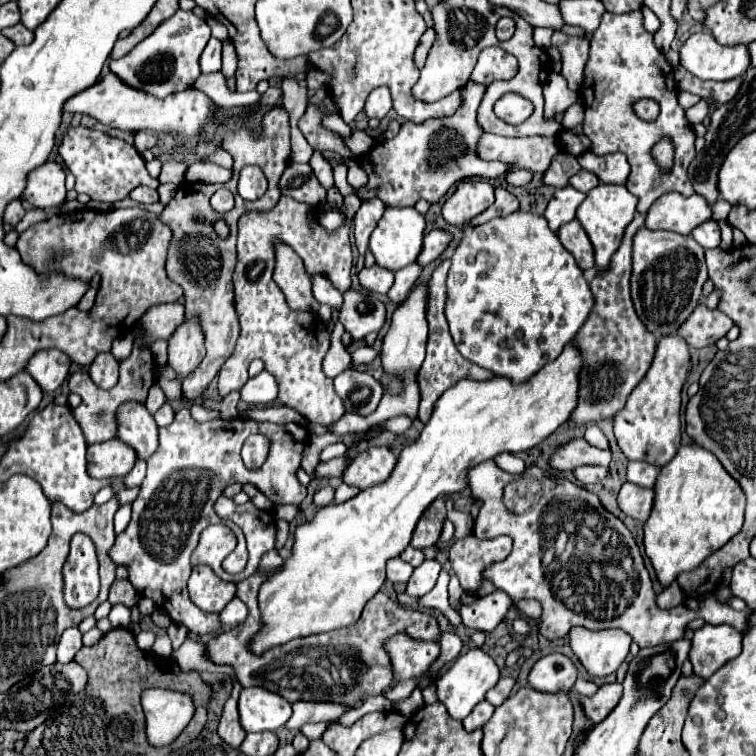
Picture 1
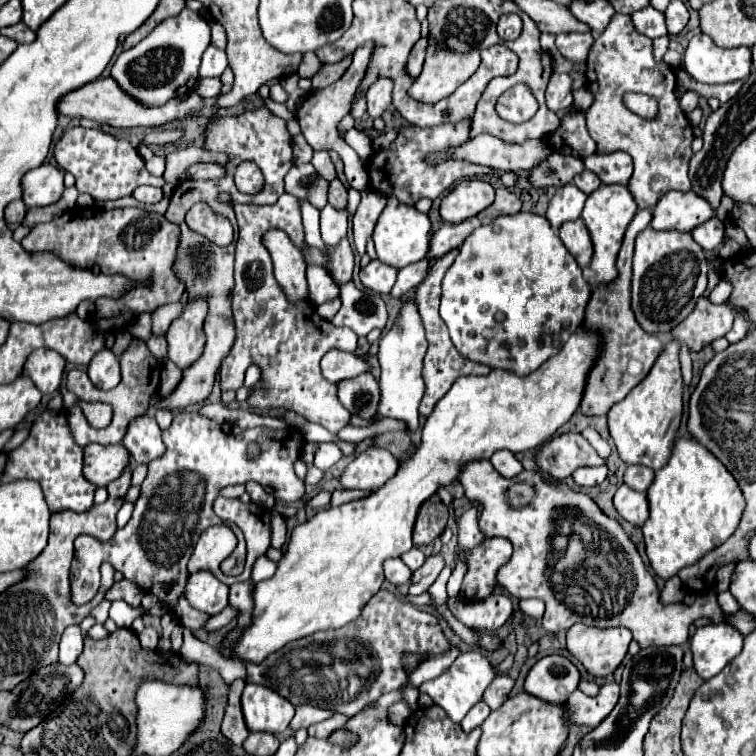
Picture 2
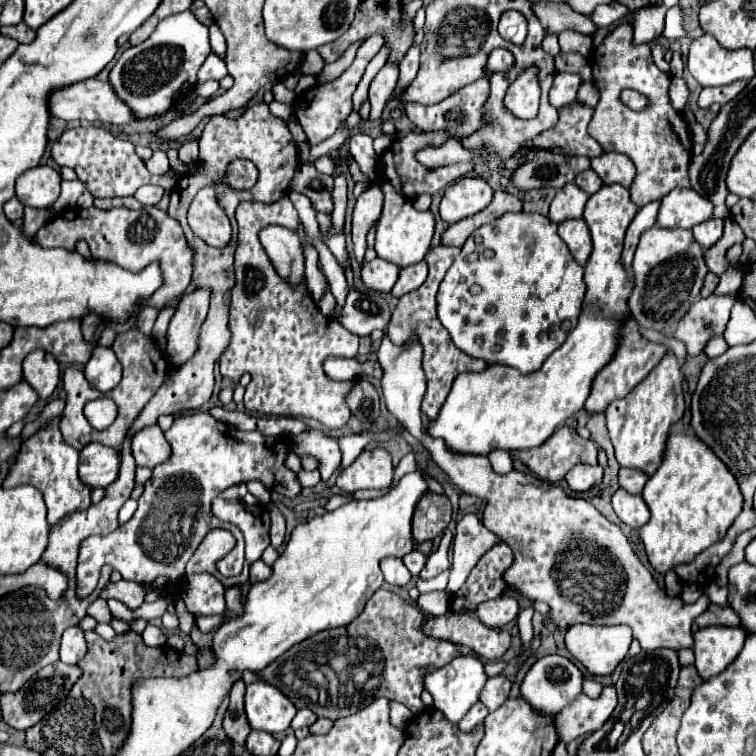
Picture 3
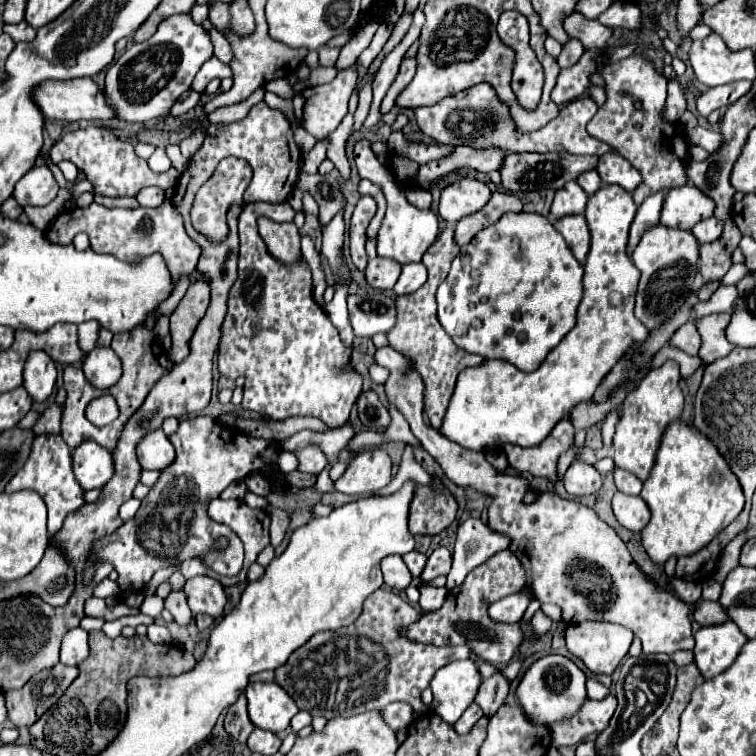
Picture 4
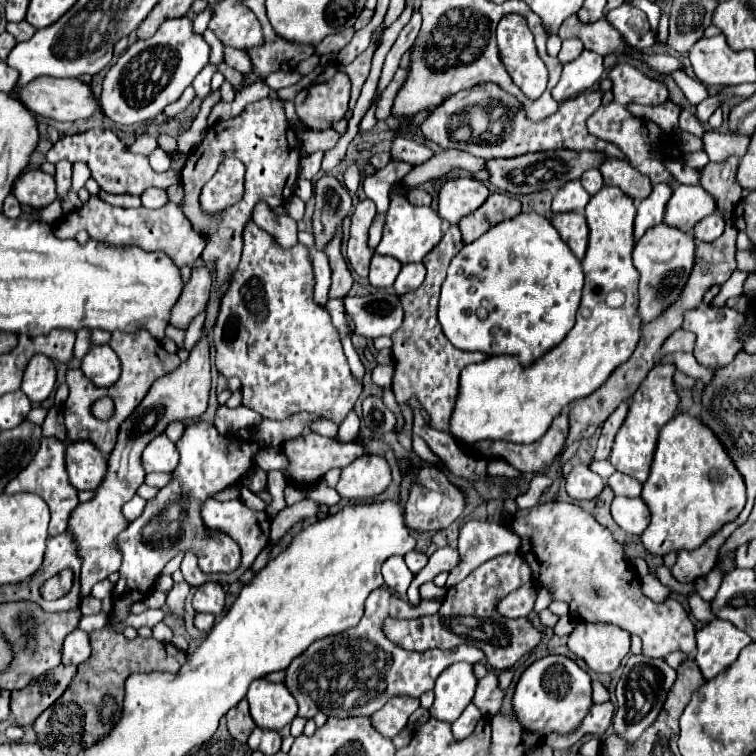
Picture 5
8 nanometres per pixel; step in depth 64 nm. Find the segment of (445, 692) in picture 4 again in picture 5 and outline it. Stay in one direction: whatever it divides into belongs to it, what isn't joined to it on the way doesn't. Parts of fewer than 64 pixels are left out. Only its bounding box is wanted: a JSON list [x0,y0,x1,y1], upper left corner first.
[430,662,476,722]

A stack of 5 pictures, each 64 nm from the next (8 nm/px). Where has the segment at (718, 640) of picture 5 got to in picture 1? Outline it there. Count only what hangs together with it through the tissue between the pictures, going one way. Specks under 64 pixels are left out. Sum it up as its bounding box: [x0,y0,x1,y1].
[690,624,742,680]

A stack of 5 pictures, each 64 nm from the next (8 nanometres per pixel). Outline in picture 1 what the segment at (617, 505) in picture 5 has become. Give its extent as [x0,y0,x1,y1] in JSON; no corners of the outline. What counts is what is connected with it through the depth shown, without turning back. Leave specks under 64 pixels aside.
[618,484,654,522]

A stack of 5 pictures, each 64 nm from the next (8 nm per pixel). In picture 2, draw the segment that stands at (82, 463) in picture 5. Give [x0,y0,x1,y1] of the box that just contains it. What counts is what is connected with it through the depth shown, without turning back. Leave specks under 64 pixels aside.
[84,444,130,486]

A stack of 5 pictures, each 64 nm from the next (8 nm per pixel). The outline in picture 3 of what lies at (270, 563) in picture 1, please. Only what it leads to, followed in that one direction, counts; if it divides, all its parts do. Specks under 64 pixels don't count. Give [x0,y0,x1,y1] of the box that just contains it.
[250,560,270,582]

